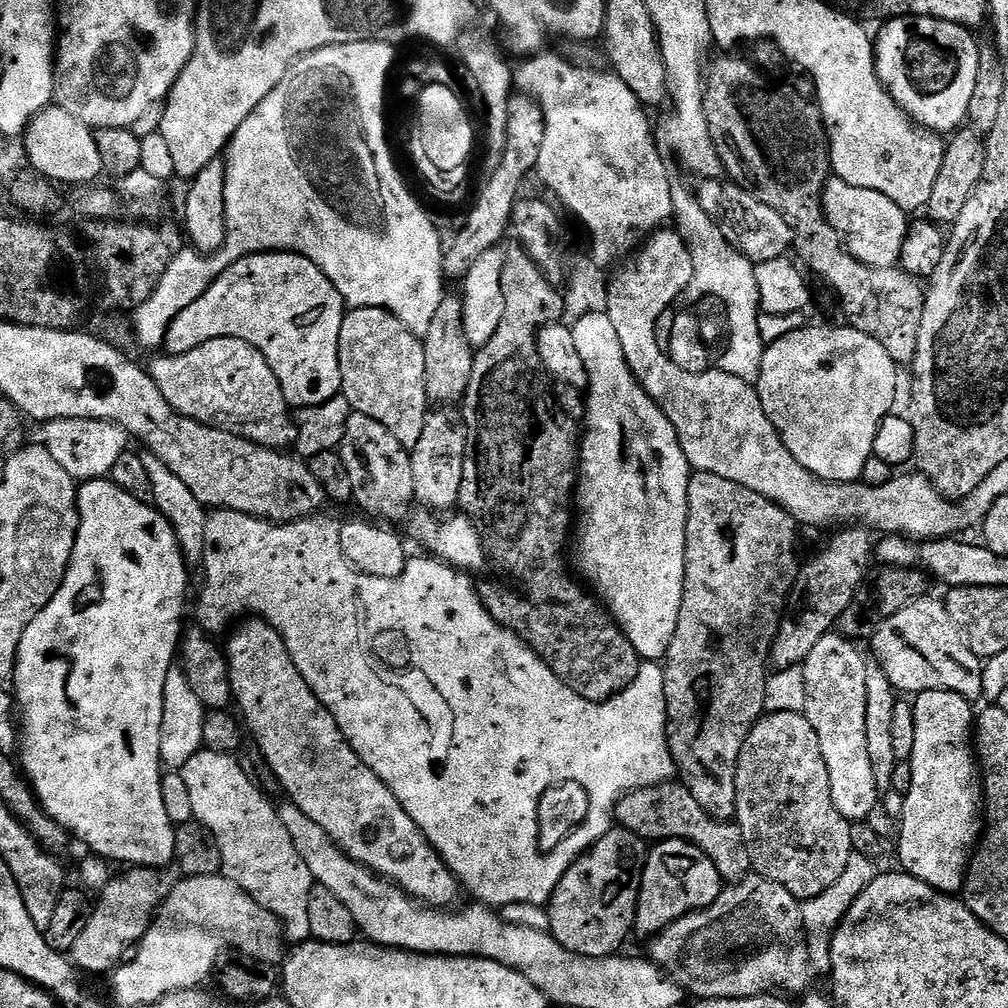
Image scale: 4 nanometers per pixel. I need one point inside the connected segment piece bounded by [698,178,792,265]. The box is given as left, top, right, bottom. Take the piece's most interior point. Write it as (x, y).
(761, 234)

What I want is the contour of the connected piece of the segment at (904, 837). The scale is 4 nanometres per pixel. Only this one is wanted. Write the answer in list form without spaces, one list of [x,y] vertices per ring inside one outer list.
[[[946,690],[921,692],[914,703],[914,754],[910,761],[914,782],[910,782],[910,790],[904,797],[904,810],[898,820],[899,867],[934,890],[956,894],[964,887],[968,865],[982,839],[982,776],[974,751],[974,708],[965,696]]]

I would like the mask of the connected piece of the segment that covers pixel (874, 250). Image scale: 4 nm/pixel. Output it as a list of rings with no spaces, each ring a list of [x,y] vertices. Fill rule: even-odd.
[[[835,178],[829,179],[822,199],[825,216],[844,237],[844,246],[850,255],[871,268],[894,268],[899,265],[900,257],[904,255],[904,245],[908,243],[909,213],[894,202],[890,202],[890,198],[886,198],[886,194],[878,194],[878,190],[862,190],[862,186],[850,186],[845,180]]]

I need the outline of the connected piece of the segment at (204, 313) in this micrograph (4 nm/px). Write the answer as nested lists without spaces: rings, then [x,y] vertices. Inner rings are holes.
[[[257,252],[255,256],[243,256],[229,266],[206,290],[206,294],[198,298],[198,302],[186,306],[186,310],[182,310],[182,314],[170,322],[163,351],[167,355],[177,356],[214,338],[238,338],[254,346],[262,358],[266,358],[289,406],[296,410],[313,408],[341,395],[338,334],[342,334],[345,311],[342,294],[338,294],[334,282],[330,282],[330,278],[326,278],[326,274],[322,274],[314,262],[294,252]]]

